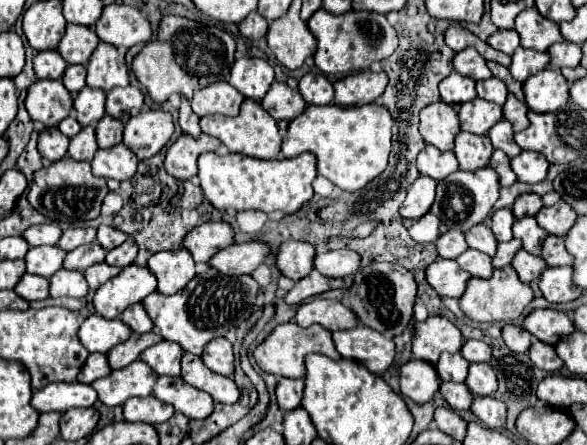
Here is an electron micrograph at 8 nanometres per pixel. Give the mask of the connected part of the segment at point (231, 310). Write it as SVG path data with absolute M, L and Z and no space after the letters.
M211 268L195 276L181 292L173 296L163 296L159 292L149 294L143 300L143 306L159 328L163 340L177 342L185 352L201 356L203 346L219 336L225 336L233 326L247 322L253 312L253 278L251 276L219 276Z

